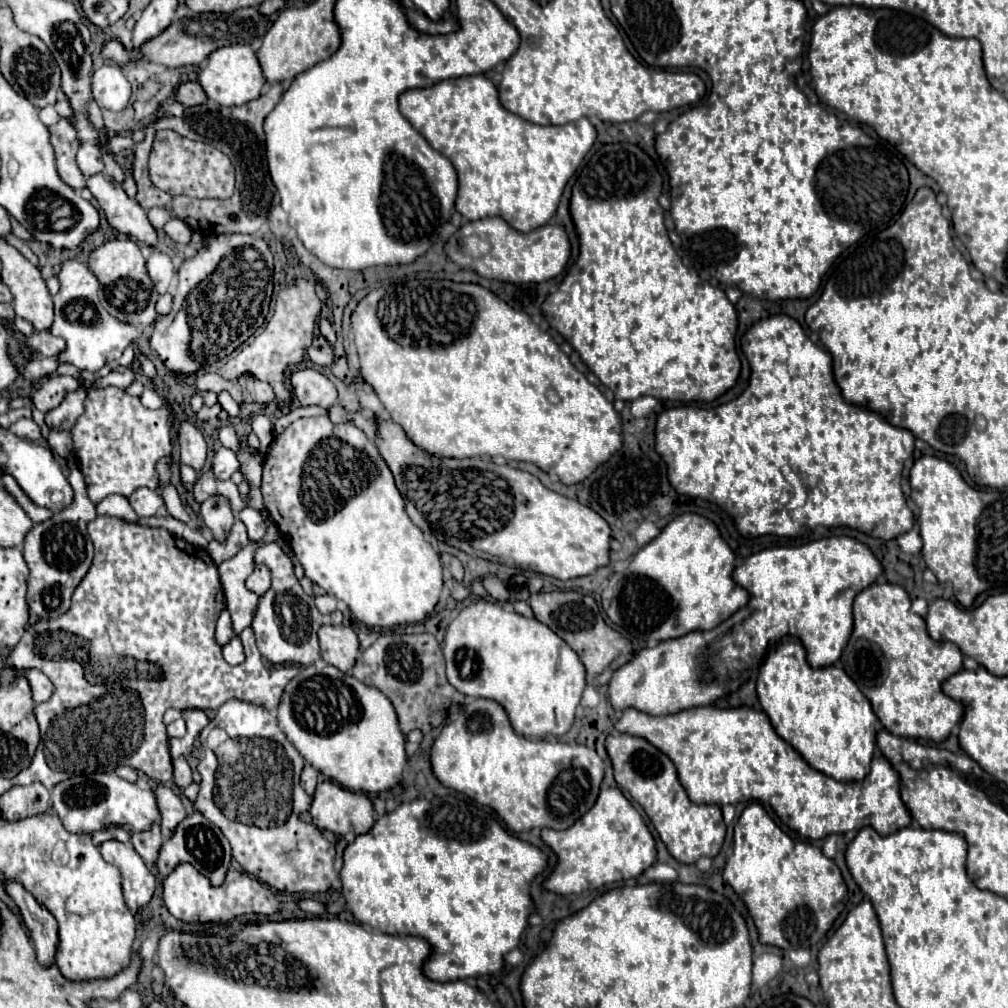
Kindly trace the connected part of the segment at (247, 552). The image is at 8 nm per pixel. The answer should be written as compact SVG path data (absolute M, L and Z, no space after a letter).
M250 542L234 558L218 566L220 582L222 582L224 598L226 598L226 608L232 616L232 626L236 636L250 626L250 620L254 618L254 608L258 604L258 596L244 586L244 580L254 570L254 548L262 544L264 542Z

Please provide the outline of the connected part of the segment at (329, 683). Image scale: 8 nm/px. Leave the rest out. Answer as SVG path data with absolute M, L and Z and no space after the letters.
M314 666L302 668L284 688L278 724L302 758L342 788L380 794L402 780L408 756L396 710L382 692L364 686L352 674L344 674L334 666L322 670Z

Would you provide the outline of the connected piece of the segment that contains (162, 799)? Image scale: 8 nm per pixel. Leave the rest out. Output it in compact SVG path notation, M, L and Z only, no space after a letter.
M158 786L156 796L158 796L160 812L162 812L162 822L160 822L162 836L164 840L168 840L174 834L176 826L186 818L186 810L184 810L182 800L166 786Z

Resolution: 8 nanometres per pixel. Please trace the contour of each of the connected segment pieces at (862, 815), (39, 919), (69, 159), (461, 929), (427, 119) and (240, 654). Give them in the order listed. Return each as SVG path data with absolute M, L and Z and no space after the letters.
M698 706L668 716L650 716L628 708L614 728L624 734L642 736L656 748L662 748L674 762L686 794L696 804L724 806L758 800L770 804L788 828L810 840L860 830L866 824L872 824L880 836L888 836L912 824L912 816L900 798L900 774L884 756L872 760L872 768L862 782L846 782L840 786L808 766L808 762L774 732L768 716L750 706Z
M6 884L6 892L16 902L36 946L38 962L48 968L56 964L56 950L58 950L58 924L46 908L42 908L30 892L26 892L20 884Z
M62 120L54 126L50 126L50 142L56 152L56 164L58 164L58 174L60 174L62 182L74 190L86 188L86 176L76 166L78 140L76 140L74 128L70 128L68 120Z
M448 794L442 798L432 798L432 804L440 804L434 806L432 810L418 810L418 806L430 804L430 800L420 798L414 802L404 802L400 804L394 812L386 812L384 816L380 816L380 820L374 824L374 828L368 834L358 836L352 844L348 844L348 848L344 850L344 864L342 864L342 896L346 898L348 910L352 910L352 914L356 916L358 922L368 924L374 930L380 930L384 934L400 934L400 936L420 936L424 940L428 940L432 944L432 954L424 964L424 974L430 980L436 982L456 982L456 980L466 980L466 978L478 978L484 974L494 974L500 972L504 968L504 956L518 948L520 938L524 934L524 930L528 928L528 918L534 912L534 902L530 896L530 884L532 880L542 874L548 868L548 854L544 854L540 848L508 834L504 830L504 826L500 826L500 822L492 816L492 812L488 808L482 808L472 802L470 798L458 796L458 794Z
M482 74L404 92L400 96L400 112L434 150L454 164L460 182L456 210L468 220L500 216L518 232L530 232L544 226L554 216L568 180L574 176L576 168L596 142L596 130L588 118L580 118L580 124L570 122L564 126L538 126L508 112L498 100L496 86Z
M234 636L226 646L224 646L224 658L228 664L236 666L240 662L244 662L244 650L242 650L242 642Z

